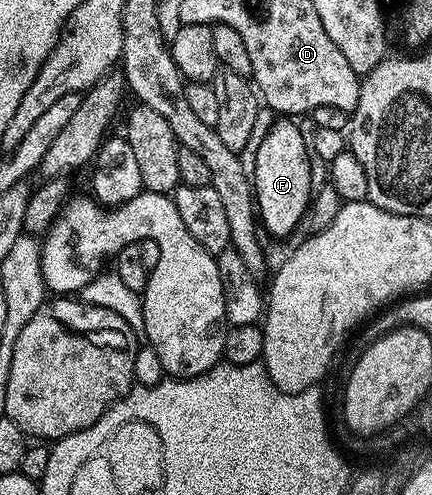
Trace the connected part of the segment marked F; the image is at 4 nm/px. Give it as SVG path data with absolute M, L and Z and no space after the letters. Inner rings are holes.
M283 117L267 131L267 136L255 151L255 171L253 167L253 190L257 219L271 235L287 235L298 228L301 217L311 200L311 161L309 139L303 136L298 122Z

